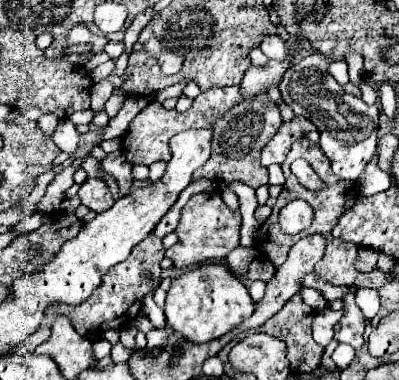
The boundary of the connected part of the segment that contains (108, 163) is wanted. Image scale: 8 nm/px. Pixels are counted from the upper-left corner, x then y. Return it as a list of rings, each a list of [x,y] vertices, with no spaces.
[[[112,152],[112,154],[108,154],[108,156],[100,162],[100,166],[102,166],[108,174],[112,174],[112,176],[116,178],[116,182],[118,182],[120,188],[117,197],[126,196],[126,194],[130,192],[130,188],[132,188],[132,174],[130,174],[132,166],[130,166],[130,162],[126,162],[124,154],[122,154],[122,152]]]

